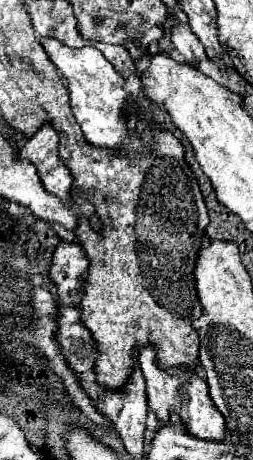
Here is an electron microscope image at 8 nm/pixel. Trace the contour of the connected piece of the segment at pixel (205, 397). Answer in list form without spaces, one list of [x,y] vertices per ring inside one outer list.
[[[144,346],[138,362],[142,368],[142,374],[146,378],[146,394],[148,394],[148,410],[156,414],[158,422],[162,426],[166,426],[170,422],[170,414],[178,414],[178,418],[182,420],[182,424],[186,426],[186,432],[192,434],[194,438],[200,440],[224,440],[224,432],[226,432],[226,422],[222,418],[222,414],[216,410],[210,394],[208,394],[208,386],[206,382],[196,374],[190,372],[186,368],[172,368],[172,370],[162,370],[156,364],[156,352],[152,352],[150,346]]]

